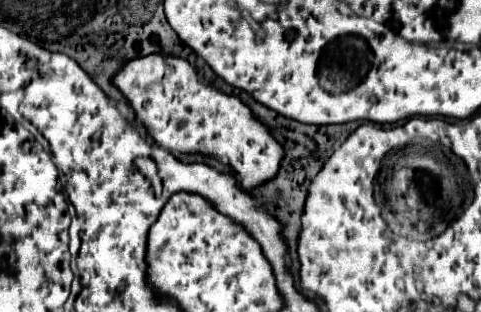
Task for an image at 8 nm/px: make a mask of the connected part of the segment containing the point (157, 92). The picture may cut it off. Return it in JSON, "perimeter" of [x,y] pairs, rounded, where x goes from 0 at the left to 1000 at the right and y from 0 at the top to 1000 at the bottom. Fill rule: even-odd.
{"perimeter":[[[310,176],[260,202],[256,228],[239,240],[239,272],[272,324],[285,381],[301,394],[314,439],[347,484],[372,490],[430,490],[476,510],[505,606],[526,606],[568,554],[584,522],[584,465],[568,452],[563,426],[543,401],[484,304],[468,304],[414,266],[405,221],[385,189],[351,176]]]}

